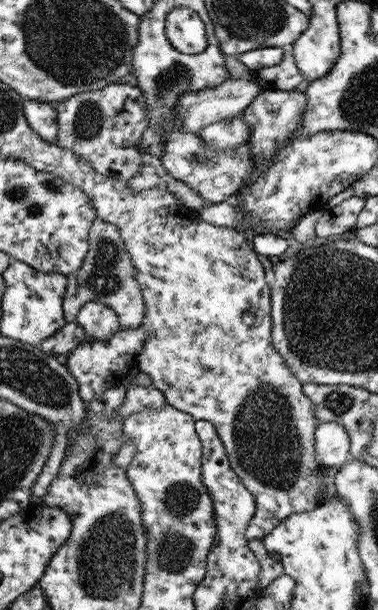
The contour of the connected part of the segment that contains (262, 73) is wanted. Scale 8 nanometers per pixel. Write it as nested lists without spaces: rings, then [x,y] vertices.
[[[291,44],[282,47],[282,59],[278,65],[251,70],[249,79],[266,90],[294,90],[303,81],[303,75],[293,62],[292,48]]]

